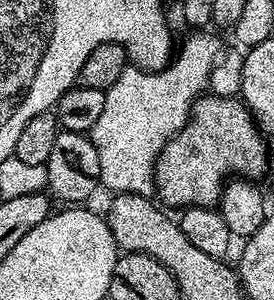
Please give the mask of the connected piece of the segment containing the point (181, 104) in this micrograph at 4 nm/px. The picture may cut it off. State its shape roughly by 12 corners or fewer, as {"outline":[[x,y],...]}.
{"outline":[[191,32],[163,70],[128,66],[89,137],[100,185],[150,197],[155,160],[223,46]]}

